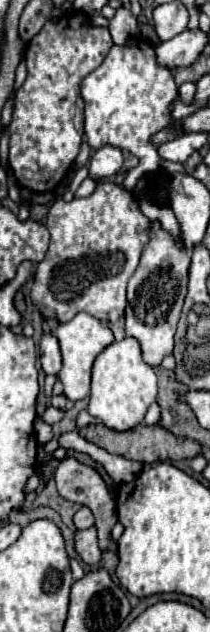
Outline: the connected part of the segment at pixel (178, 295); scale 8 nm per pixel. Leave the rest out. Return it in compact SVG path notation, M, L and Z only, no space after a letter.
M152 222L152 238L144 246L140 266L128 282L128 306L126 306L126 334L134 336L142 346L144 362L150 366L160 366L166 356L174 350L174 334L180 318L180 310L186 296L190 254L176 248L168 232Z

